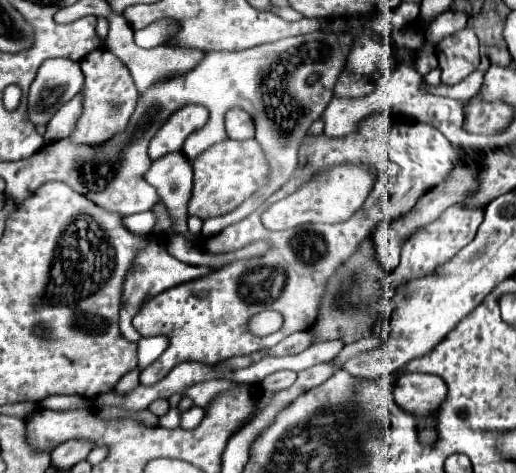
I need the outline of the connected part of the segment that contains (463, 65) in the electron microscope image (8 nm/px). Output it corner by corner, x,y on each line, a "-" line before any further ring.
467,27
445,37
445,41
437,45
437,59
445,85
455,85
473,73
479,67
479,41
473,29

